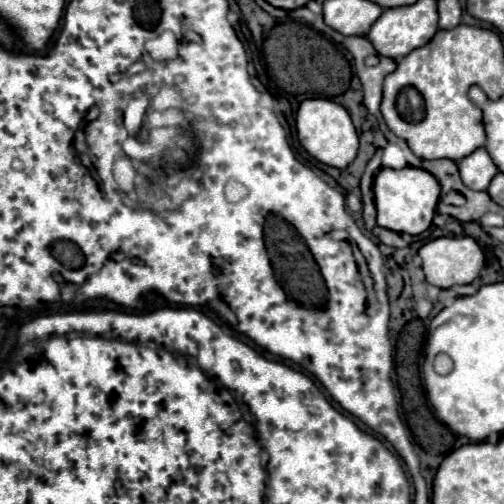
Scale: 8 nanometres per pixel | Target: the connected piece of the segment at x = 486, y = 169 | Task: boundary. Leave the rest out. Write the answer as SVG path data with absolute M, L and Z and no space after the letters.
M478 148L470 156L462 158L458 162L458 168L460 168L460 178L472 190L486 190L490 180L498 172L496 164L492 162L490 154L484 148Z

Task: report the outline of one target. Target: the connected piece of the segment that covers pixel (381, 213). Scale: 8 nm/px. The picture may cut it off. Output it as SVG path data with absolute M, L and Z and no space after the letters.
M382 168L376 178L374 178L374 200L376 200L376 222L382 228L394 230L394 232L404 232L404 234L422 234L430 224L432 216L438 204L440 196L440 184L438 180L420 168Z

